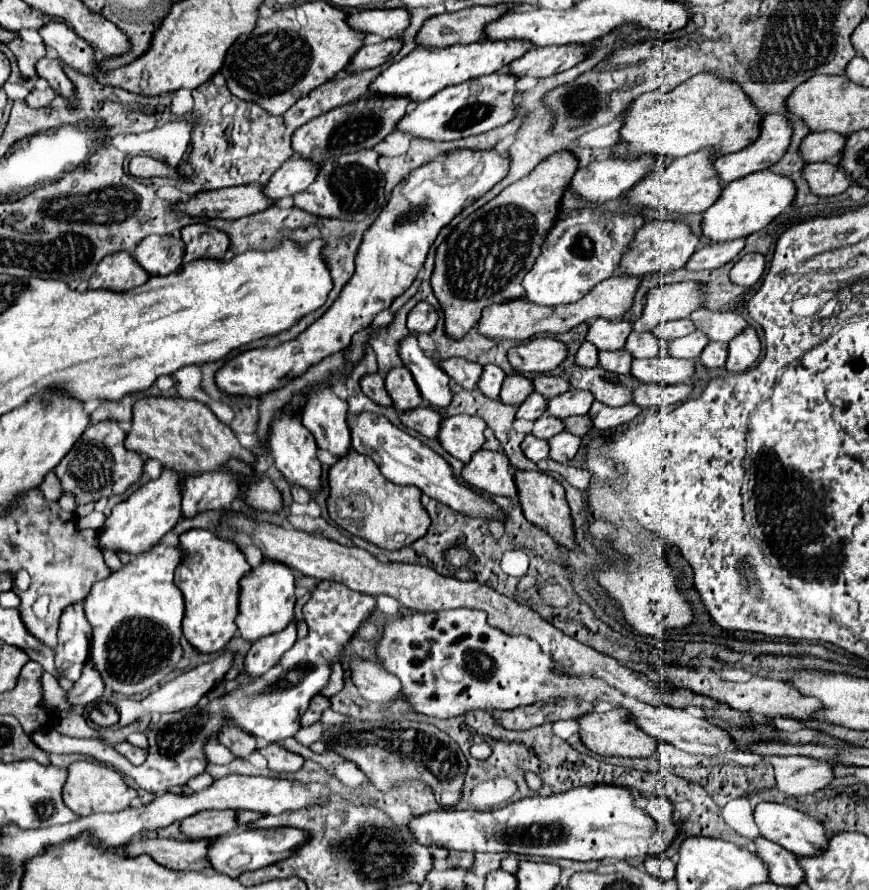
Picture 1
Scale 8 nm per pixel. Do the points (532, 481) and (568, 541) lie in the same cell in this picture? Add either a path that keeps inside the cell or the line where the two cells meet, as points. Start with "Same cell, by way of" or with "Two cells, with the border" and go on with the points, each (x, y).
Same cell, by way of (547, 516)

